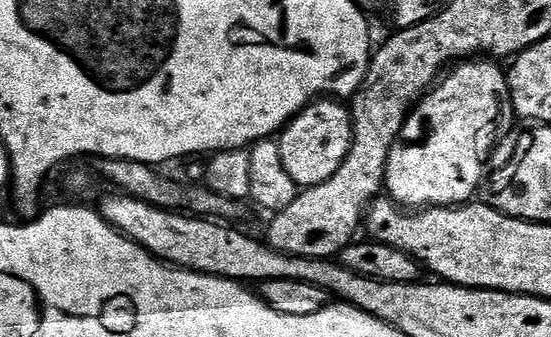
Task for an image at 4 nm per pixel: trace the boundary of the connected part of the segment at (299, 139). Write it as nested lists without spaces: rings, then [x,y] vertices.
[[[318,98],[312,104],[305,105],[279,133],[279,154],[283,154],[283,167],[287,169],[287,174],[295,178],[298,189],[304,190],[311,186],[319,186],[327,182],[343,166],[347,154],[351,150],[353,141],[353,113],[348,107],[345,108],[340,99]]]

